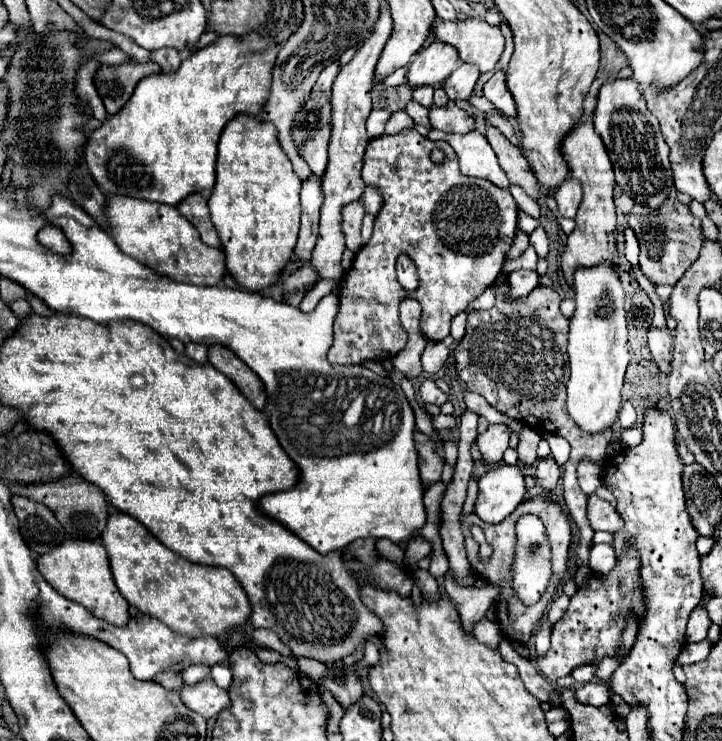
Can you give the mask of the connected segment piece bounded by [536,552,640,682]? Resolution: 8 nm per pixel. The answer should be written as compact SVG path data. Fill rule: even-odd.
M626 552L608 576L592 576L588 586L570 598L566 614L556 626L552 626L550 650L546 656L536 660L546 678L556 682L558 678L568 676L576 664L586 664L588 660L600 662L604 656L614 656L616 648L620 646L620 632L628 612L634 612L640 618L640 588L636 588L638 568L640 560L636 560L636 552Z

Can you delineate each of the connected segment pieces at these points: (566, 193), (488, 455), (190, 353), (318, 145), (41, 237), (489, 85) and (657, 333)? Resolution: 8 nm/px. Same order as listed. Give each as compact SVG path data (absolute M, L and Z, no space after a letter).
M566 180L564 184L558 186L554 198L556 198L556 204L558 204L558 212L560 212L564 218L574 218L574 216L576 216L576 210L578 210L578 204L580 204L580 200L582 200L580 182L576 182L576 180Z
M490 424L488 430L476 438L484 464L496 464L502 460L502 454L508 448L510 434L512 430L506 424Z
M186 344L186 356L194 360L196 364L206 364L208 362L208 348L204 344Z
M330 124L326 128L320 128L320 132L316 132L312 140L304 142L304 148L300 150L300 156L318 176L324 174L324 168L328 164L328 142L330 142Z
M52 224L44 226L36 238L42 246L46 246L48 250L52 250L56 254L70 254L72 252L72 244L68 242L68 238L62 234L62 230L58 226L56 228Z
M498 70L484 86L484 96L504 114L516 118L516 104L514 98L506 86L506 72Z
M650 330L648 332L648 346L650 346L652 358L658 364L660 372L670 372L672 332L670 330Z

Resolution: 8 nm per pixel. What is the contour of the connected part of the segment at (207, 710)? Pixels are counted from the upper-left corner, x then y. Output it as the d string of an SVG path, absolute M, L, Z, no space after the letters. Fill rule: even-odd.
M208 676L196 686L182 686L180 698L184 698L184 704L192 708L194 712L202 714L204 718L218 716L222 710L230 708L230 696L226 690L218 688L212 678Z

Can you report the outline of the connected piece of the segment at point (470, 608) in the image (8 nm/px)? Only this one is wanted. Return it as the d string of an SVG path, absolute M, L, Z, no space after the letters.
M452 576L444 578L444 586L446 586L450 600L454 602L456 610L458 610L460 624L466 634L472 634L474 624L484 618L486 610L494 604L496 596L500 594L500 592L496 592L496 588L492 588L492 584L478 586L478 588L460 588L452 580Z

